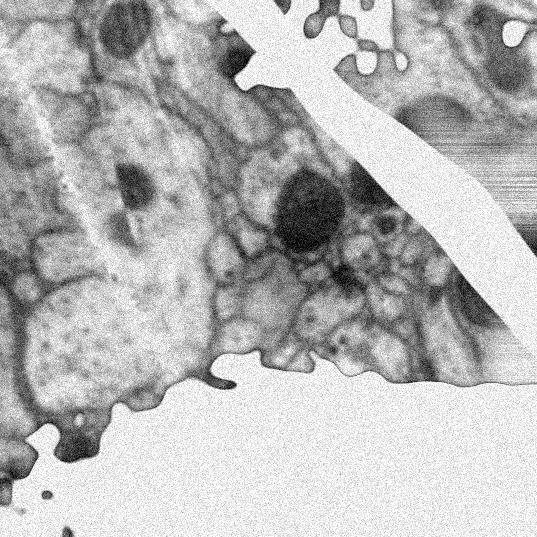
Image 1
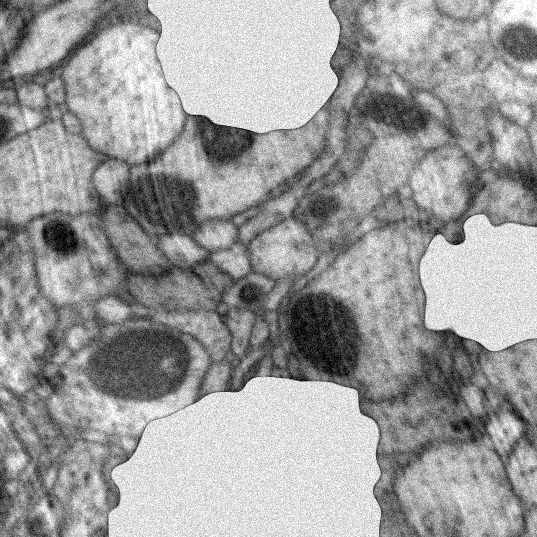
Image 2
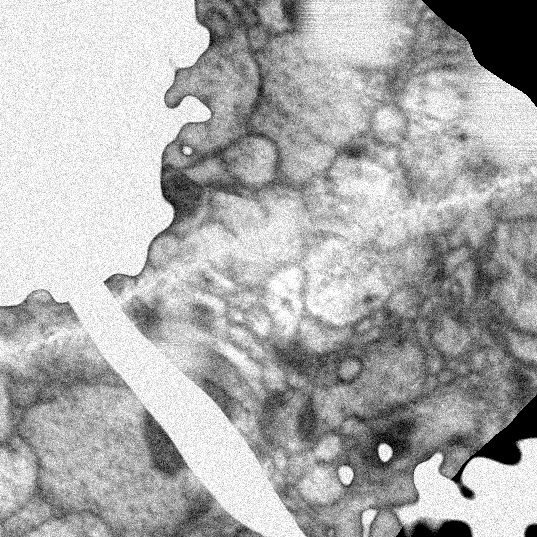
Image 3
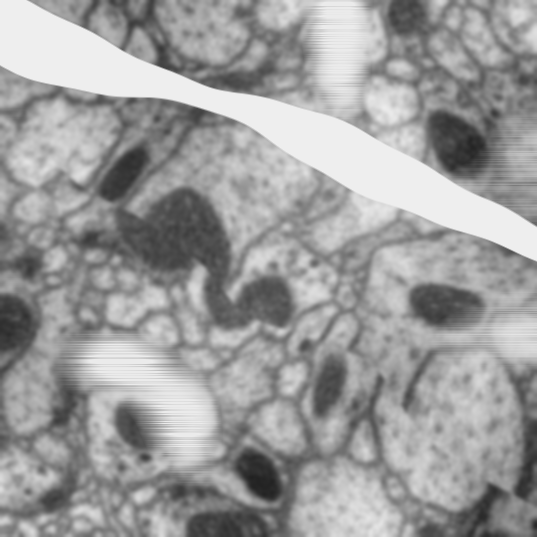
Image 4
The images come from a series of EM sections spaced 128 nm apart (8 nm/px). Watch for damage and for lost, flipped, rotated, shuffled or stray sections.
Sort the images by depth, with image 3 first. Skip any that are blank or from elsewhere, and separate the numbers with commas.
3, 2, 4, 1

